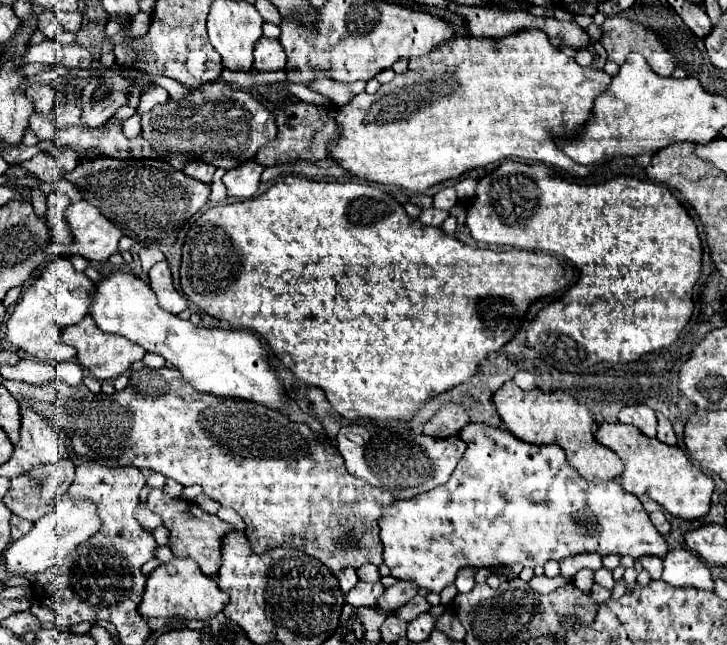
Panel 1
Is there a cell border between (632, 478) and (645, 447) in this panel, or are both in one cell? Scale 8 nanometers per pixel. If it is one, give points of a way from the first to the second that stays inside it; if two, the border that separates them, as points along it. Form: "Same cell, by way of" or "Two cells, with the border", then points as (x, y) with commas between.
Same cell, by way of (632, 463)

